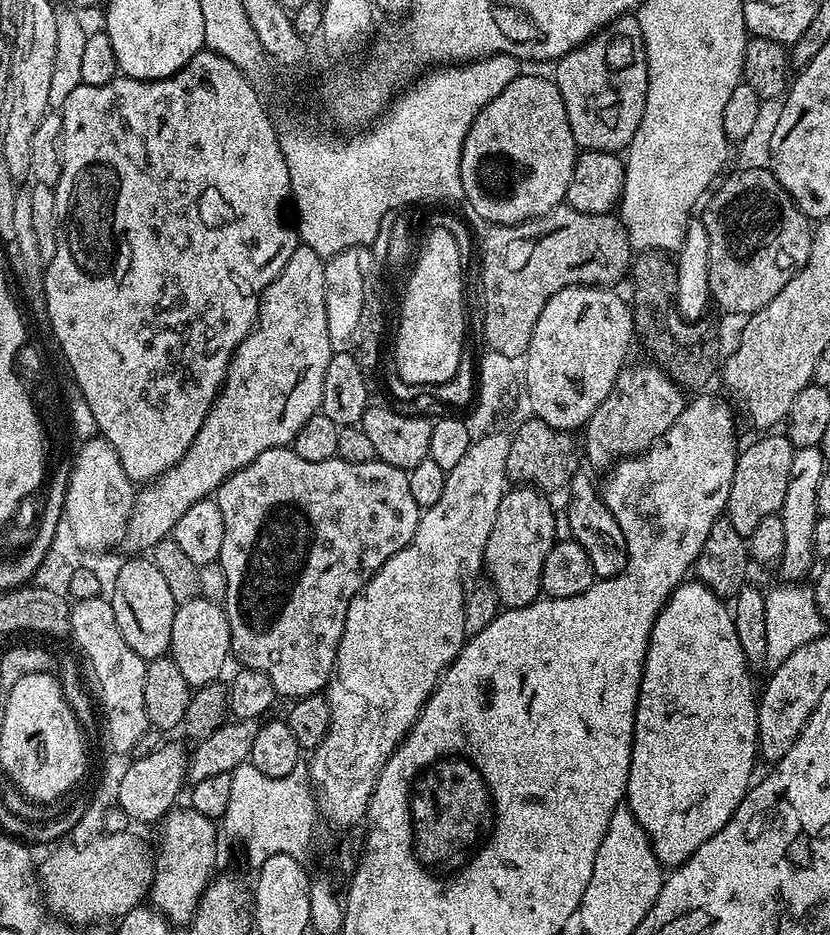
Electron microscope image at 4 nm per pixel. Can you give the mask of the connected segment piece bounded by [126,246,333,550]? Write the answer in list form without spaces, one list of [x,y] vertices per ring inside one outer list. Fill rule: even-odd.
[[[297,246],[294,254],[290,254],[290,262],[282,266],[278,278],[264,288],[256,326],[237,346],[228,364],[228,376],[212,409],[206,414],[206,422],[202,422],[202,430],[198,430],[194,442],[190,442],[190,450],[186,450],[186,454],[170,470],[163,472],[159,480],[143,485],[135,493],[126,533],[126,544],[130,547],[148,550],[165,539],[178,518],[182,518],[182,514],[186,514],[194,502],[209,499],[222,486],[222,482],[226,482],[226,478],[242,470],[242,466],[254,462],[258,454],[291,445],[298,430],[302,430],[308,419],[320,411],[322,382],[326,382],[326,366],[330,366],[333,354],[330,334],[326,331],[324,261],[325,257],[319,256],[314,250]]]

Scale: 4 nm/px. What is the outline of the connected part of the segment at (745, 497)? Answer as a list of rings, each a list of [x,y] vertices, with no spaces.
[[[760,434],[748,449],[736,458],[734,478],[730,482],[730,498],[726,509],[726,519],[738,534],[747,538],[754,534],[762,518],[770,518],[779,513],[786,498],[786,486],[790,486],[790,466],[794,463],[796,448],[784,434]]]

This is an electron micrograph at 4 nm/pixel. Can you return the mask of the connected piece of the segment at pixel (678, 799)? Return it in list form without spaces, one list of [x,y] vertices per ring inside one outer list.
[[[685,582],[672,591],[672,597],[664,603],[664,608],[652,627],[648,639],[648,649],[644,659],[644,673],[640,679],[640,693],[636,699],[636,721],[632,731],[632,757],[630,758],[630,774],[628,775],[628,791],[626,793],[626,807],[634,814],[638,826],[650,838],[654,854],[659,858],[665,869],[671,870],[684,864],[702,846],[702,842],[710,842],[726,822],[738,810],[742,798],[748,793],[753,783],[752,771],[758,765],[758,722],[756,709],[758,707],[757,689],[752,689],[753,669],[748,663],[746,654],[742,654],[742,646],[738,642],[738,634],[734,630],[732,613],[729,605],[721,597],[716,596],[705,584],[699,582]]]

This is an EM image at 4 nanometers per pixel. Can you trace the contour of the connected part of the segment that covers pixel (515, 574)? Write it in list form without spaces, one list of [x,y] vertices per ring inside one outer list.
[[[512,486],[505,491],[494,514],[490,538],[486,538],[483,571],[492,579],[490,588],[496,592],[504,608],[521,608],[533,604],[541,595],[542,566],[558,539],[556,512],[545,493],[535,486]]]

